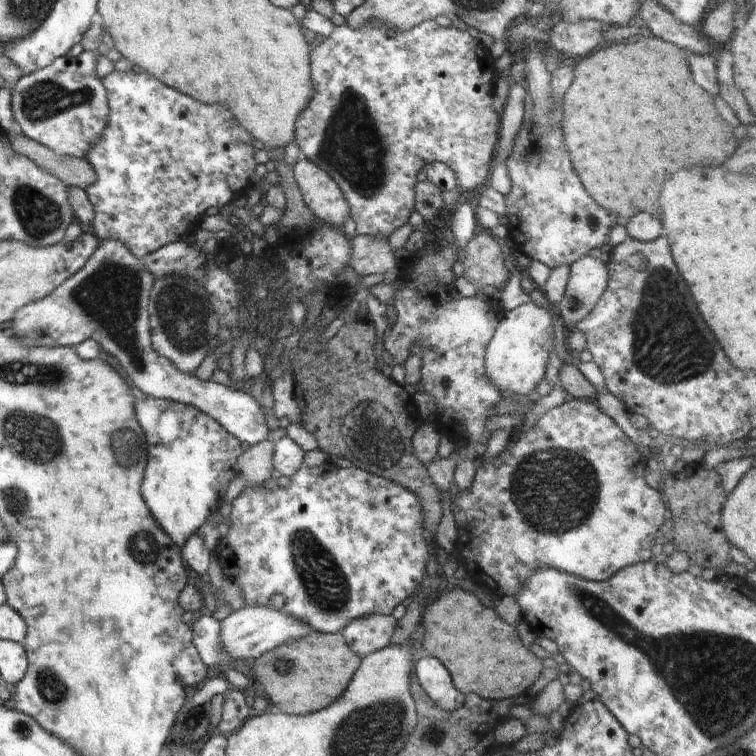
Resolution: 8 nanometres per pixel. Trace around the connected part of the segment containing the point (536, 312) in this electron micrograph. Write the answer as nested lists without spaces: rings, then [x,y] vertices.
[[[536,302],[522,304],[506,311],[485,354],[485,374],[494,386],[507,397],[528,395],[544,379],[548,357],[553,350],[552,316]]]

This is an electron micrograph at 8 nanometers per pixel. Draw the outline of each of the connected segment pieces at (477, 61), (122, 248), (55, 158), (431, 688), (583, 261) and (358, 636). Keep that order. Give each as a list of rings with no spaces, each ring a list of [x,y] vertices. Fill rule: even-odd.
[[[424,21],[417,27],[407,31],[388,29],[377,23],[362,25],[358,30],[352,30],[344,24],[335,26],[332,34],[315,49],[311,49],[309,63],[312,81],[312,98],[303,112],[298,115],[295,124],[295,139],[300,148],[301,157],[313,162],[324,172],[327,172],[334,182],[340,187],[342,194],[350,205],[350,212],[356,222],[358,235],[382,235],[388,238],[397,228],[408,223],[408,218],[415,210],[415,184],[416,175],[427,163],[440,161],[447,164],[457,176],[457,189],[463,191],[464,195],[474,188],[480,188],[488,177],[490,177],[496,158],[499,142],[499,128],[501,126],[500,114],[496,113],[492,105],[492,93],[497,70],[496,59],[489,49],[478,40],[474,40],[468,32],[461,32],[451,26],[442,29],[436,21]]]
[[[116,239],[101,241],[95,253],[87,263],[70,278],[67,278],[52,293],[39,301],[19,308],[12,319],[13,333],[17,334],[17,344],[24,346],[43,347],[75,347],[83,340],[95,340],[110,356],[114,356],[124,374],[127,382],[142,390],[149,397],[173,400],[185,405],[195,406],[220,423],[230,434],[240,442],[257,445],[269,438],[269,429],[259,399],[252,397],[250,392],[235,391],[214,381],[202,381],[193,374],[182,372],[168,357],[162,356],[151,345],[151,324],[149,323],[149,294],[153,287],[153,276],[144,268],[141,259],[136,258],[128,247]]]
[[[21,132],[20,134],[8,133],[6,136],[17,153],[27,156],[44,170],[50,171],[67,187],[85,190],[85,186],[96,180],[92,166],[84,157],[62,156],[51,148],[24,136]]]
[[[428,655],[414,663],[414,678],[442,710],[453,711],[464,704],[464,694],[454,688],[448,670],[436,658]]]
[[[589,254],[570,265],[567,287],[559,303],[562,320],[573,329],[602,298],[609,279],[607,265]]]
[[[375,614],[350,622],[340,633],[350,650],[362,658],[391,644],[396,623],[392,615]]]

